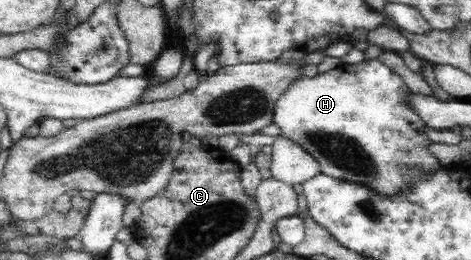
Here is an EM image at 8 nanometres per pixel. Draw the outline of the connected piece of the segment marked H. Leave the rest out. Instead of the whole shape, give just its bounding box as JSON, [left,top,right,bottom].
[272,60,440,196]

